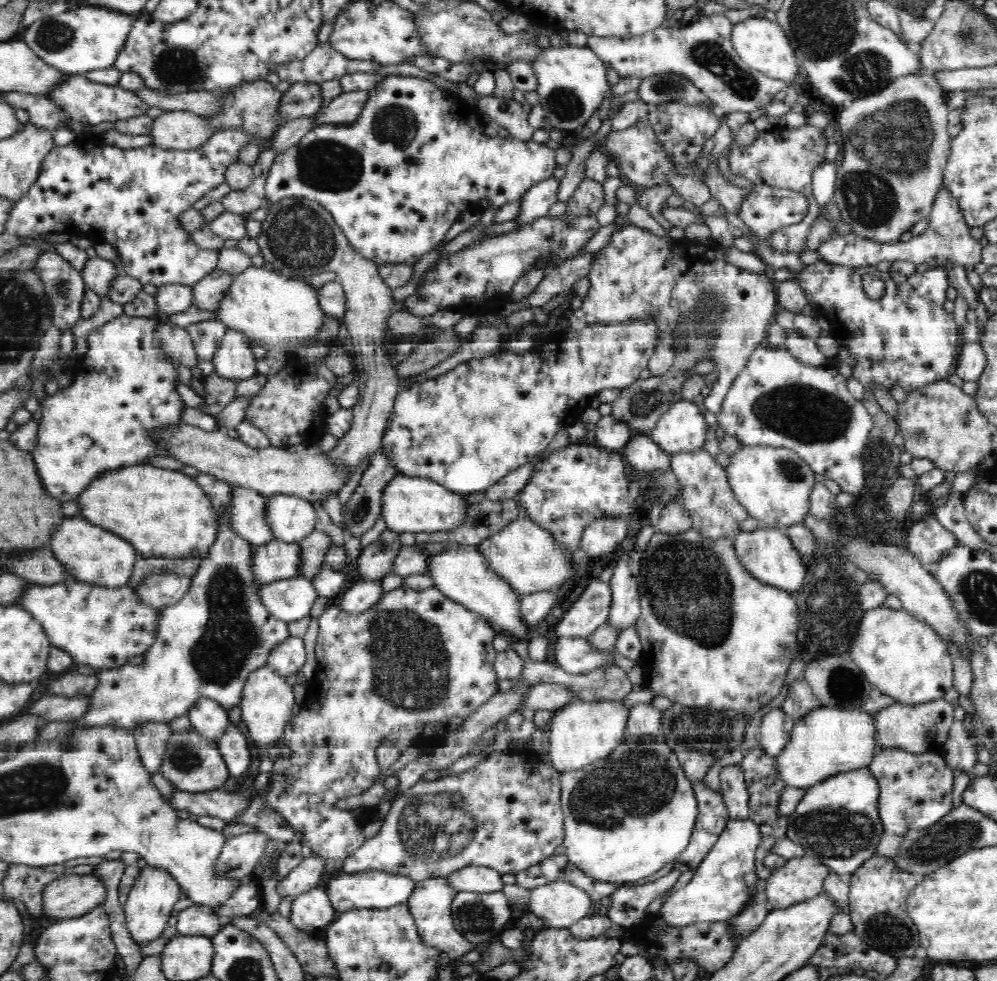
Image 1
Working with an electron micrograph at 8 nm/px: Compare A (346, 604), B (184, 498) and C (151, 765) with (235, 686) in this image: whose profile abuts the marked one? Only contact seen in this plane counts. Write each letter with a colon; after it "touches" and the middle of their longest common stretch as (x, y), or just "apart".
A: apart
B: touches (209, 499)
C: touches (148, 723)

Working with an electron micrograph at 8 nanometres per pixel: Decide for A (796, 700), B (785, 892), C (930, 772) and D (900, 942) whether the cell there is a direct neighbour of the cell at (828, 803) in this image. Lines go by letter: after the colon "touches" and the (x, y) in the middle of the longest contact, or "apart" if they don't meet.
A: apart
B: touches (819, 859)
C: touches (878, 800)
D: touches (863, 863)

